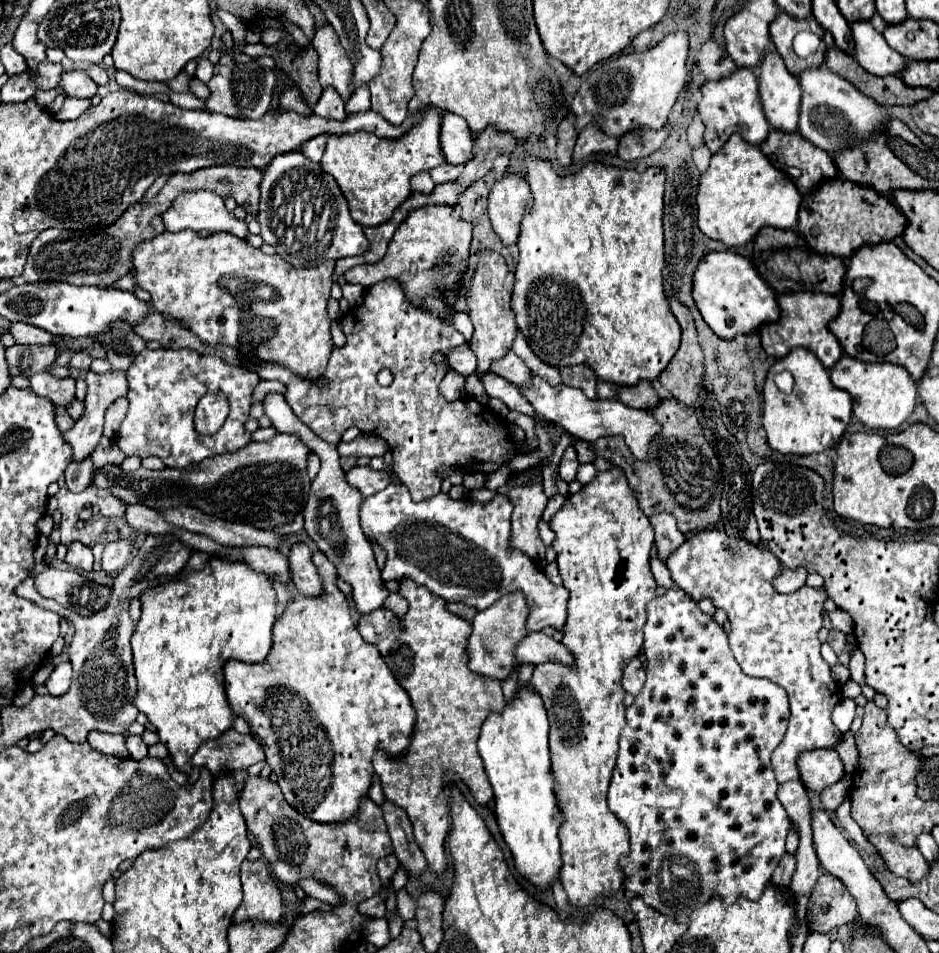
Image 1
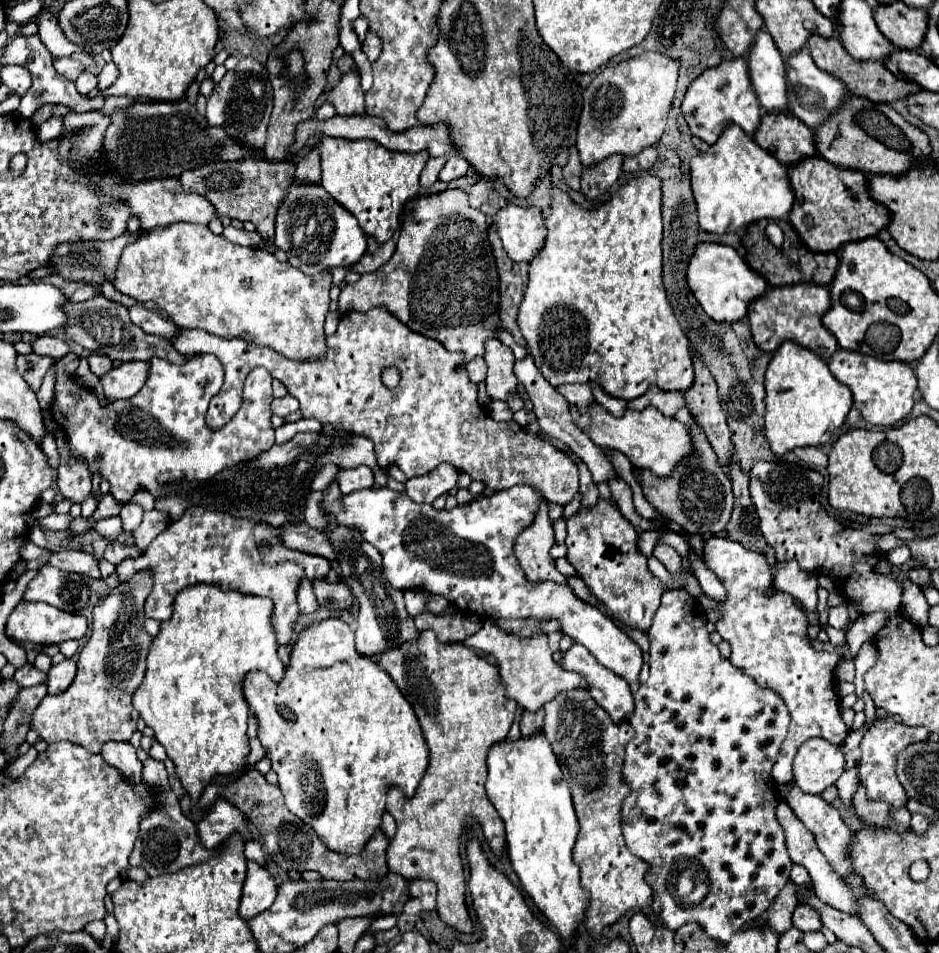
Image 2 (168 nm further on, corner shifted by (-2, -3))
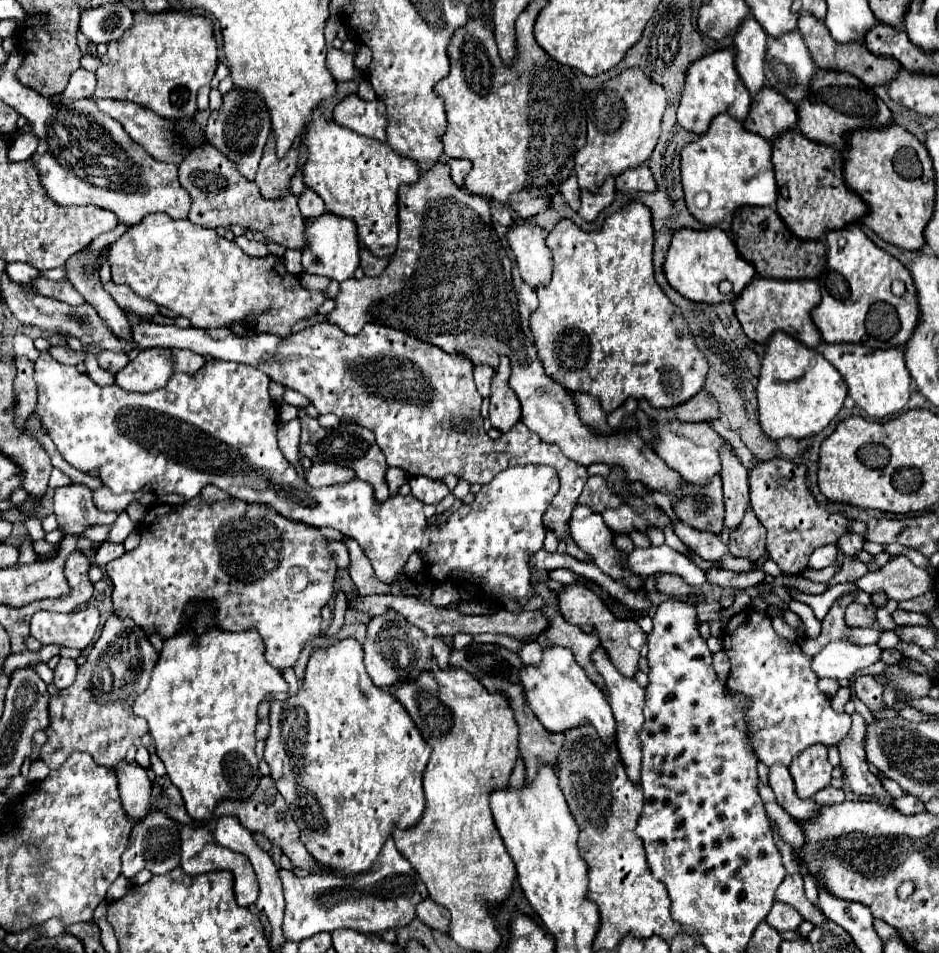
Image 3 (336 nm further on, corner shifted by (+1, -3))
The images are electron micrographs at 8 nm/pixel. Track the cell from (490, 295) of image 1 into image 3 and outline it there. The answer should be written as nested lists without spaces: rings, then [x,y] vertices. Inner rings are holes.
[[[500,359],[500,367],[492,379],[492,397],[490,397],[490,421],[492,427],[500,433],[508,433],[520,421],[520,401],[506,383],[510,377],[510,361]]]

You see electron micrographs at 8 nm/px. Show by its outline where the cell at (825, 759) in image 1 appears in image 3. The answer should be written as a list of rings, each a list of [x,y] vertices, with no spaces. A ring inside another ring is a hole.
[[[818,745],[802,751],[802,755],[798,755],[798,759],[794,759],[788,769],[796,785],[796,795],[800,799],[810,799],[816,795],[816,791],[830,785],[834,767],[828,761],[828,749]]]

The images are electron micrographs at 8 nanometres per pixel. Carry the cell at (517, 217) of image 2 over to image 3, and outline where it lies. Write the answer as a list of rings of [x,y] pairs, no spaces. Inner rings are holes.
[[[514,225],[508,229],[508,243],[516,255],[520,277],[532,289],[544,287],[552,277],[552,255],[538,225]]]

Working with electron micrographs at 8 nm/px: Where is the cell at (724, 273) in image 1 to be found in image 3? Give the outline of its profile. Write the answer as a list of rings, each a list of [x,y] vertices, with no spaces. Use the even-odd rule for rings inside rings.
[[[682,227],[674,231],[674,237],[670,241],[666,261],[664,261],[664,273],[666,273],[666,279],[672,283],[672,287],[680,295],[684,295],[690,301],[698,301],[698,303],[734,301],[740,295],[740,291],[756,277],[754,267],[750,267],[750,263],[746,263],[738,255],[734,243],[720,227],[710,227],[708,231],[706,229],[694,231],[694,229]],[[724,279],[732,283],[730,295],[722,295],[718,289],[720,281]]]

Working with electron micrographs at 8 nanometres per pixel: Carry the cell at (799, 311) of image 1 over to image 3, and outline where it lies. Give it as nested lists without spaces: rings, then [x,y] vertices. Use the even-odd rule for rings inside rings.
[[[754,277],[746,285],[746,289],[742,289],[742,293],[734,299],[734,311],[744,333],[756,343],[766,343],[774,331],[784,331],[814,349],[822,341],[810,317],[810,311],[812,307],[816,307],[818,301],[820,301],[820,287],[816,281],[810,281],[810,279],[782,281],[782,279]]]

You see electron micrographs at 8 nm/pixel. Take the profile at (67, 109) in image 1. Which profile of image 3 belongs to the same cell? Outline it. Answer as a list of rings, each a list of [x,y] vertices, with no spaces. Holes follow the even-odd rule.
[[[30,133],[18,135],[18,137],[10,143],[10,149],[8,149],[8,161],[10,161],[10,163],[18,163],[18,161],[30,159],[30,155],[34,153],[36,143],[38,143],[38,139],[34,139]]]

